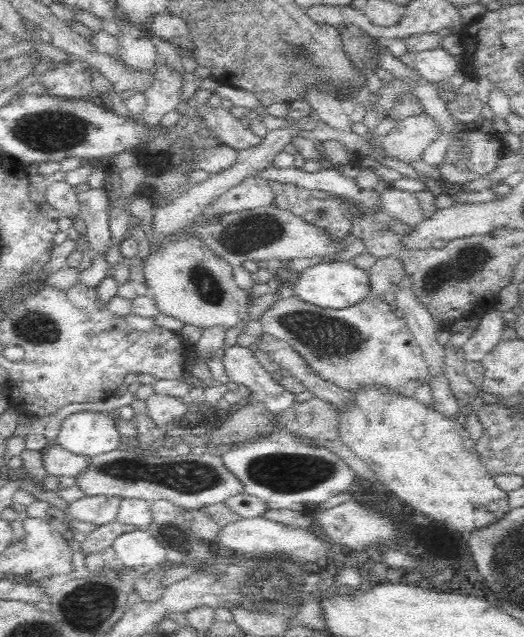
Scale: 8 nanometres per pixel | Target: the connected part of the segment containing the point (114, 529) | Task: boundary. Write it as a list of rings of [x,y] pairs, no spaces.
[[[110,521],[110,523],[96,524],[92,531],[86,533],[86,537],[80,541],[78,552],[85,557],[92,553],[102,552],[108,547],[112,547],[114,539],[122,533],[135,530],[132,524],[122,524],[117,521]]]

